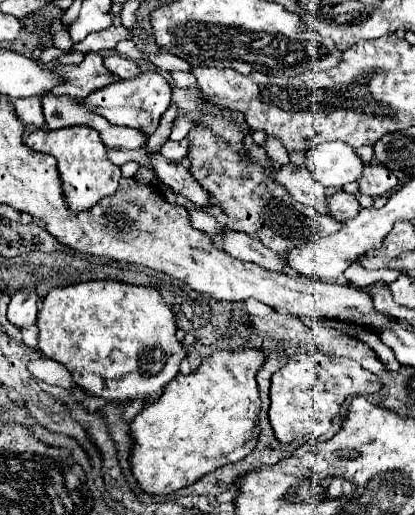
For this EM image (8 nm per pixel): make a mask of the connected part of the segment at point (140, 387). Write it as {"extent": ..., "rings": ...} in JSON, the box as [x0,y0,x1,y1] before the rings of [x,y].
{"extent":[39,279,185,403],"rings":[[[113,279],[101,281],[85,281],[67,287],[57,287],[47,293],[39,309],[39,351],[65,365],[73,381],[93,393],[95,397],[103,397],[107,401],[127,403],[135,397],[139,399],[157,399],[165,385],[179,373],[181,359],[185,357],[185,349],[179,347],[175,337],[177,333],[177,317],[163,301],[161,293],[155,287],[129,285]]]}

